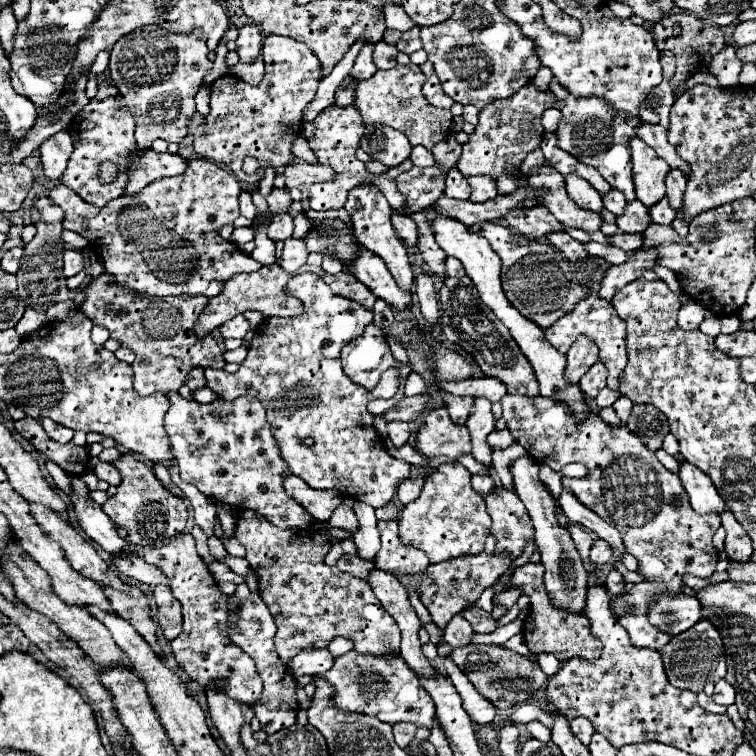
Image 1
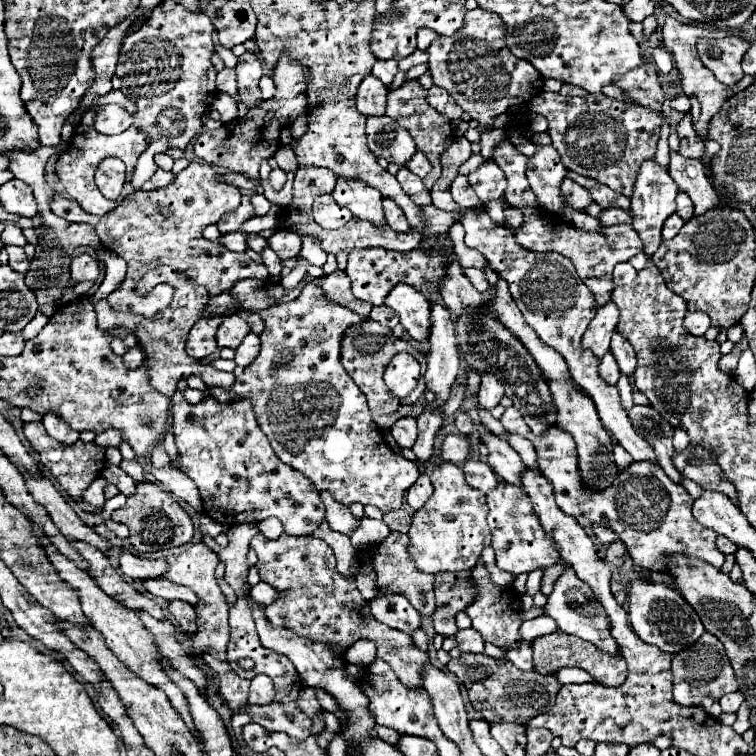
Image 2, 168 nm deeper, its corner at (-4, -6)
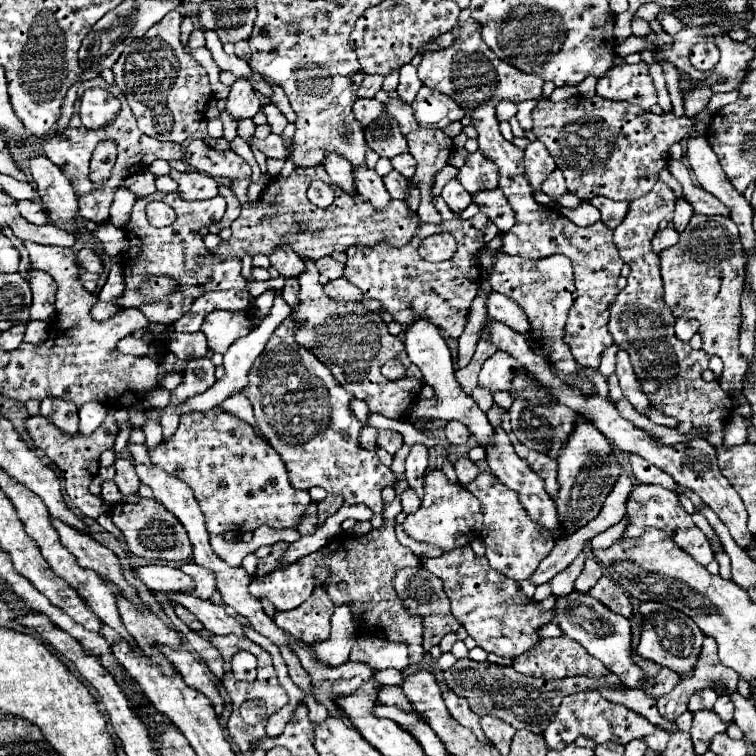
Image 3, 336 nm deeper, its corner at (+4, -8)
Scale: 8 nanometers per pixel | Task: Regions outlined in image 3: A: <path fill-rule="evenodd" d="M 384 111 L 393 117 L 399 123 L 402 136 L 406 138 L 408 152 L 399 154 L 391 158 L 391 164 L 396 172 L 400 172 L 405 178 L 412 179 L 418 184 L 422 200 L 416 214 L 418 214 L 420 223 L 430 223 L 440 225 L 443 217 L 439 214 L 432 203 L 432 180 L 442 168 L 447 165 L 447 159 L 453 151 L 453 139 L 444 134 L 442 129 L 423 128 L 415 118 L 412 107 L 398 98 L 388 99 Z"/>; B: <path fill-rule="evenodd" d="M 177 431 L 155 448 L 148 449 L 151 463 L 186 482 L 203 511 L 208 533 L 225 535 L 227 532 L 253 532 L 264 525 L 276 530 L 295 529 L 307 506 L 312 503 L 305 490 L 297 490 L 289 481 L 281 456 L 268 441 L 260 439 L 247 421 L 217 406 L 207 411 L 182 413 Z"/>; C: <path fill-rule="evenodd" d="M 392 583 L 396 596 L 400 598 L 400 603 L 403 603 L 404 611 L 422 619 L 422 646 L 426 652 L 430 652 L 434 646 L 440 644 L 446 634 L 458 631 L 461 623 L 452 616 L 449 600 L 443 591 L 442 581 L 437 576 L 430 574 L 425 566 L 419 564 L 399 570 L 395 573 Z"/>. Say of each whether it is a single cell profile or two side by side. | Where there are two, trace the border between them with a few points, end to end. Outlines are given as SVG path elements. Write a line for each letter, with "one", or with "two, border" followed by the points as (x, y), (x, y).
A: two, border (408, 150), (408, 153), (415, 160), (415, 170), (412, 178)
B: one
C: one

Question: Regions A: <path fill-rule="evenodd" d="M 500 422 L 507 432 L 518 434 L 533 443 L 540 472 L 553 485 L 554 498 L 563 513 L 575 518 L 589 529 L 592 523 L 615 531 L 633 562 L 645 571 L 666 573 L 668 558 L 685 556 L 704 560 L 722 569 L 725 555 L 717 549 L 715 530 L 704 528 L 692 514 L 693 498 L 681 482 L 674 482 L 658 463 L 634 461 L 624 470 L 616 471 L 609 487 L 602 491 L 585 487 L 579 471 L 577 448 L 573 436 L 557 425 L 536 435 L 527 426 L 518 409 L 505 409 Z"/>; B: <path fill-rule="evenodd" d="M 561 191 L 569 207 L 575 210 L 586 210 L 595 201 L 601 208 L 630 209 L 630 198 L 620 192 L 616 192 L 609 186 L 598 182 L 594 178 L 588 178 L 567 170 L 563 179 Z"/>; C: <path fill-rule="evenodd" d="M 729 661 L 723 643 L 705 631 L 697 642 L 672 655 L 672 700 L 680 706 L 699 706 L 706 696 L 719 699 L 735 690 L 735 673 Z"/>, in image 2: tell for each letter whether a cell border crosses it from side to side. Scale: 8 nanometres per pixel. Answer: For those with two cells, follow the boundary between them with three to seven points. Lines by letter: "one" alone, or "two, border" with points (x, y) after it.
A: one
B: two, border (566, 177), (570, 177), (582, 185), (591, 193), (594, 200)
C: one

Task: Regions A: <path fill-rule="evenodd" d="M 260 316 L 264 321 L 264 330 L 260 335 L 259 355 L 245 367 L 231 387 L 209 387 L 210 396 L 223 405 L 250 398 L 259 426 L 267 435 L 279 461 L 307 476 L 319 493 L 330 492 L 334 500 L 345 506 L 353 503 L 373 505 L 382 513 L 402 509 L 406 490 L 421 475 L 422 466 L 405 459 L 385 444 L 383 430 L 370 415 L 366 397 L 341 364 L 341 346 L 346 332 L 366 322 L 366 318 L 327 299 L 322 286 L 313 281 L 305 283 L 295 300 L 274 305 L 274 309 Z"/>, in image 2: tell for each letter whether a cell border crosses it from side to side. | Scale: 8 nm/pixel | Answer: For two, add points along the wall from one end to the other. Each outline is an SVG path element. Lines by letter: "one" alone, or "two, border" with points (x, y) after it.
A: one

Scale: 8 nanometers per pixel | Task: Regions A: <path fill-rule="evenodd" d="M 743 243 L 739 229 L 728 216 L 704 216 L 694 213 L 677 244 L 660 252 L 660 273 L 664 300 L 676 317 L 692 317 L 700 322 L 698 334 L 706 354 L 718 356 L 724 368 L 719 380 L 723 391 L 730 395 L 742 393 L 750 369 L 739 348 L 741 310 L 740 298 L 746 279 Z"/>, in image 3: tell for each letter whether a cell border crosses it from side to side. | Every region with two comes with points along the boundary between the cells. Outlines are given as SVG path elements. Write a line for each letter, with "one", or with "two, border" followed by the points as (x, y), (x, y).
A: one

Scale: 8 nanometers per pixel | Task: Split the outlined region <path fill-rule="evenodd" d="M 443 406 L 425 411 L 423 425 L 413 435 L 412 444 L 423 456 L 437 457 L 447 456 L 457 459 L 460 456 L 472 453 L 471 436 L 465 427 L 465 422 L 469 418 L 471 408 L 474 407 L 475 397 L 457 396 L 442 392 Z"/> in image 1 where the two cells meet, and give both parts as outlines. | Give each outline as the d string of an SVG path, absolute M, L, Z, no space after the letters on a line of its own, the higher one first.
M442 392L442 400L447 407L449 417L457 425L465 425L469 418L471 408L474 407L475 397L457 396Z
M447 407L425 411L423 425L413 435L412 444L423 456L457 459L472 453L471 436L465 425L453 423Z

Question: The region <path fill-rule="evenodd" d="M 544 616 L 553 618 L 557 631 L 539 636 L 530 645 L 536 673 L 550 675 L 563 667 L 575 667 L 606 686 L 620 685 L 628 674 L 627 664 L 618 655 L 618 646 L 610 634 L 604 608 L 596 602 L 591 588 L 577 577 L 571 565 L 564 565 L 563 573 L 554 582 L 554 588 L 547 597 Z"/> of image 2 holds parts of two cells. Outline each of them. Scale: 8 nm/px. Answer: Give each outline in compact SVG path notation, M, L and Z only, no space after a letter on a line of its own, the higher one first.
M564 565L563 573L554 582L554 588L547 597L544 608L543 615L553 618L562 632L578 636L582 640L595 644L601 650L618 656L618 646L610 634L604 608L596 602L591 588L577 577L571 565Z
M560 629L535 638L530 645L536 673L542 675L550 675L550 672L559 671L563 667L575 667L588 672L594 678L594 681L600 684L615 686L623 683L628 674L627 664L620 655L609 654L595 644L582 640L578 636L562 632Z

